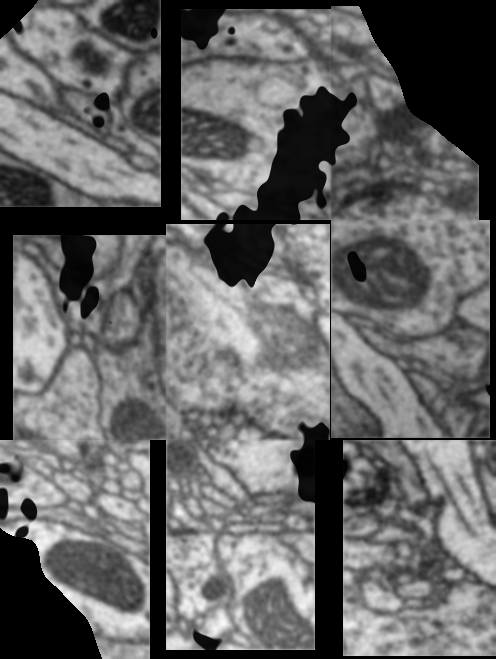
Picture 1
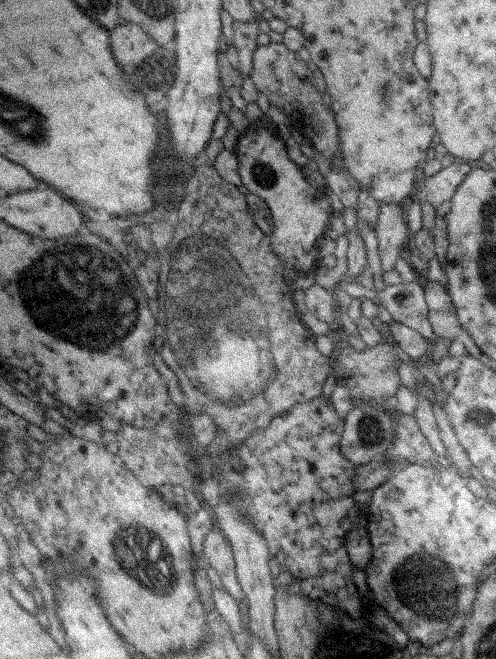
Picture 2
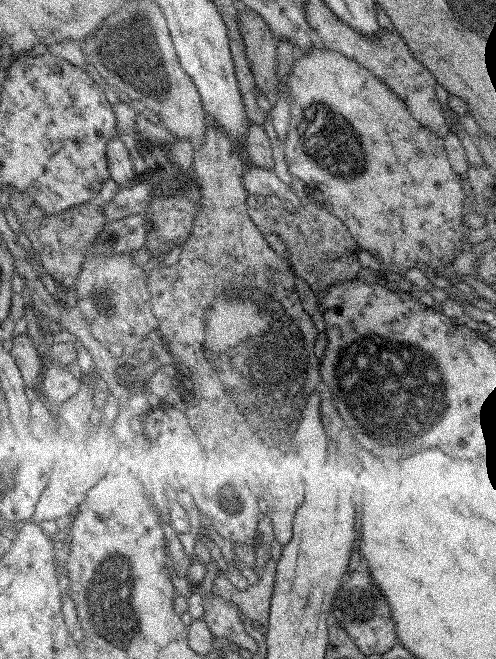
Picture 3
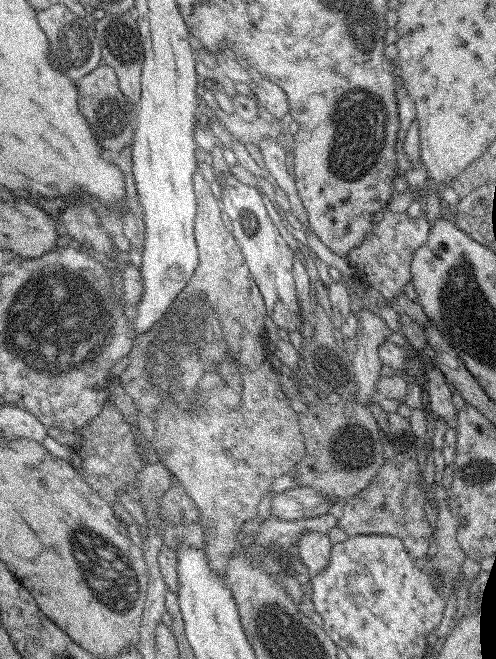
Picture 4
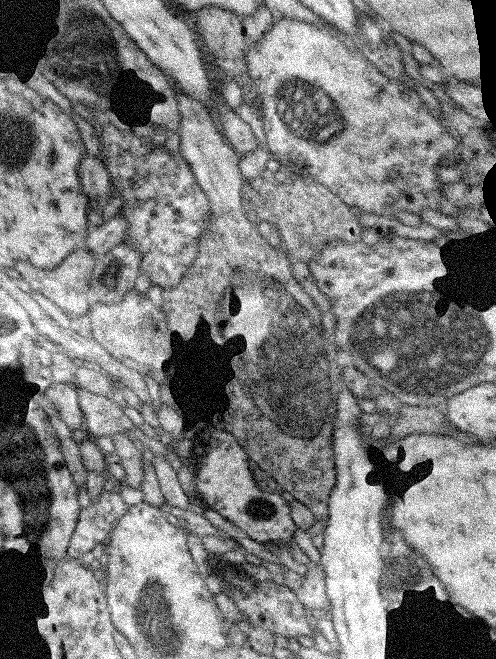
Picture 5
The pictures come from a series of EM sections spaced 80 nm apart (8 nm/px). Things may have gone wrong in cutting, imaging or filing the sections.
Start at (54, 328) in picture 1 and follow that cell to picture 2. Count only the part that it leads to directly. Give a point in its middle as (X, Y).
(431, 538)

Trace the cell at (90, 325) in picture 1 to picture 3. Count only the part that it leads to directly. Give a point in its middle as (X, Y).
(122, 169)

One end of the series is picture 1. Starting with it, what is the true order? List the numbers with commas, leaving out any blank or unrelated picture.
1, 4, 3, 5, 2

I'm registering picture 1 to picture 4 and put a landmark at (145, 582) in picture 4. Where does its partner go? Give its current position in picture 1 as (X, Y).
(135, 135)

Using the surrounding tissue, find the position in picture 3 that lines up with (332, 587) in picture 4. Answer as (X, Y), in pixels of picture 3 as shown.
(106, 137)

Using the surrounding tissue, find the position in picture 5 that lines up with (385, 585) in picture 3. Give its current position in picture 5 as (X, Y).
(433, 542)

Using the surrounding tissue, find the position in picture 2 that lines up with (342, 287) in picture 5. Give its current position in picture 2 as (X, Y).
(132, 369)

